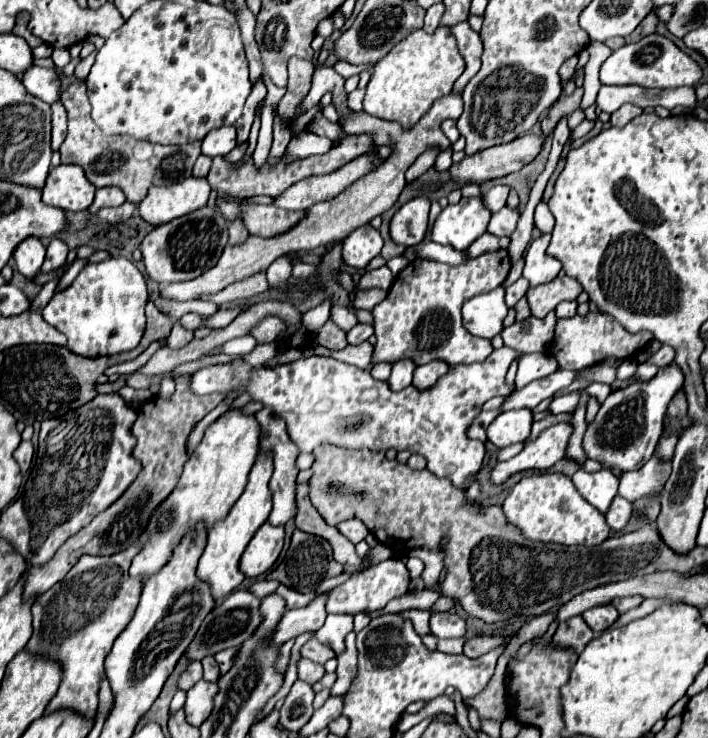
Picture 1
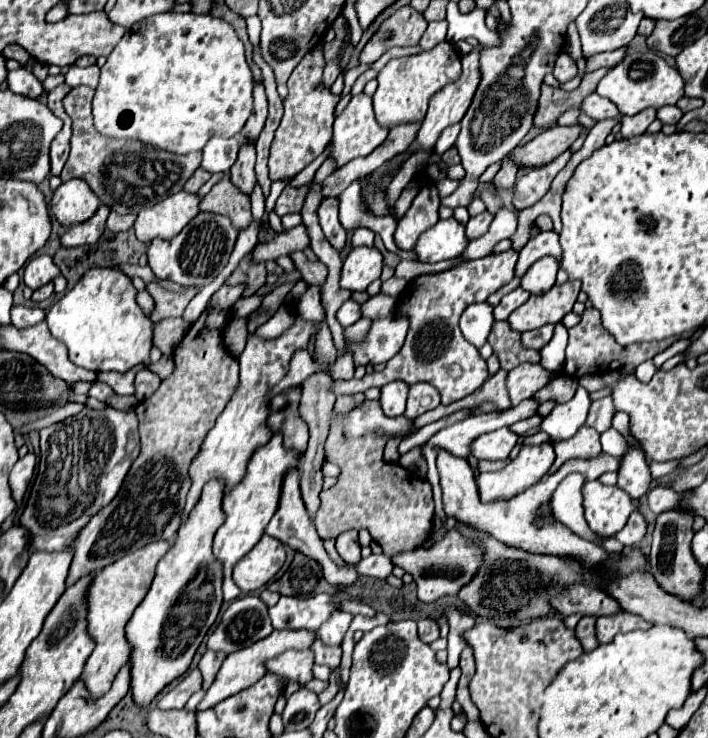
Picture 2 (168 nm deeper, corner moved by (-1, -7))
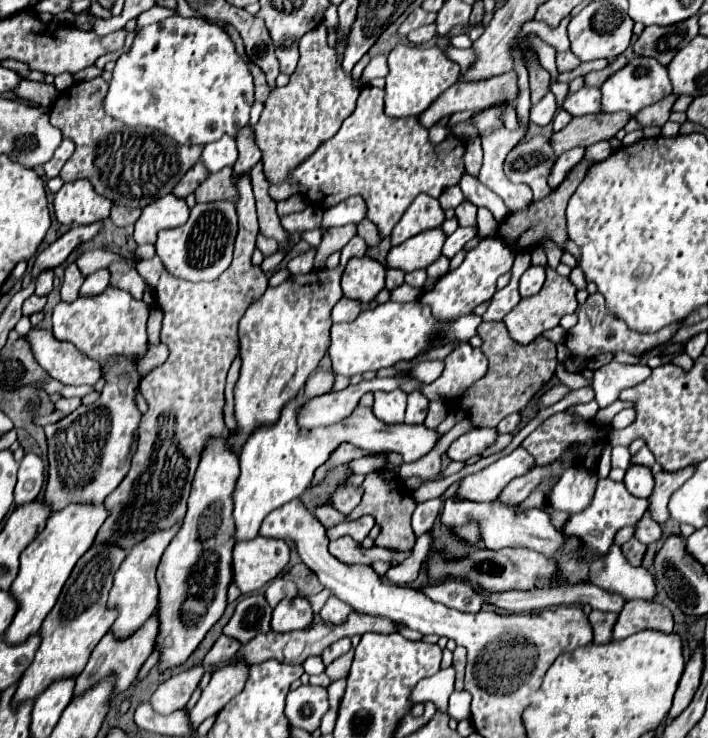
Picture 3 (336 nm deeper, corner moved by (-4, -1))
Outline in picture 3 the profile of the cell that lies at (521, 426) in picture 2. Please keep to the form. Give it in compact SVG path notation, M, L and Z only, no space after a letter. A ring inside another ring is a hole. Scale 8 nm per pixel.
M513 413L512 415L505 417L498 425L497 430L499 434L510 433L515 428L516 424L520 422L520 414Z

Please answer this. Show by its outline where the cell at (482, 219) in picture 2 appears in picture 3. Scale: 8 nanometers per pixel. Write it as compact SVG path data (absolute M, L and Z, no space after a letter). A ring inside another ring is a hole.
M458 227L446 241L444 241L444 249L442 249L442 255L444 257L448 257L448 259L452 259L470 239L474 239L476 237L476 233L478 233L478 229L476 227L468 227L468 229L462 229L462 227Z

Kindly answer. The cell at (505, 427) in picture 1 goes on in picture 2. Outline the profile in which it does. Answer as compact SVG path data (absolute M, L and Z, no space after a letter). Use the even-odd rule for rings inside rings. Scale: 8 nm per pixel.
M509 427L479 435L479 439L475 439L471 445L473 455L477 459L489 459L489 461L507 459L511 449L517 445L517 439L519 439L519 435L513 433Z

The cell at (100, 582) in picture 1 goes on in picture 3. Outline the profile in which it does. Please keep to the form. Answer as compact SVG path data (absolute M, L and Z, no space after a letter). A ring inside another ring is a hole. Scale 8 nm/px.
M172 525L172 529L160 529L160 533L152 533L152 537L146 537L140 541L140 545L134 545L130 553L126 555L124 563L114 575L114 587L110 591L108 605L118 609L118 619L112 625L112 633L116 637L128 637L132 635L144 621L154 613L158 605L158 583L156 583L156 567L160 563L162 553L170 545L174 533L180 529L180 525Z

